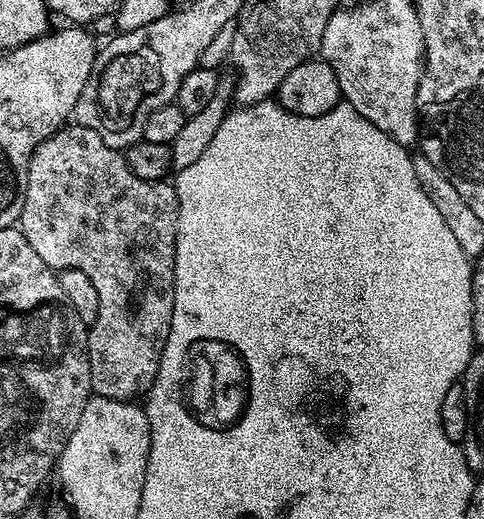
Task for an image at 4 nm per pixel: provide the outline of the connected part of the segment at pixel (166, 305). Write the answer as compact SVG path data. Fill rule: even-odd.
M84 122L65 124L50 138L42 141L30 158L24 205L18 221L20 231L23 232L26 242L30 242L30 246L34 246L34 250L38 250L38 256L42 258L42 262L46 262L54 270L66 268L82 270L94 282L94 290L98 290L98 310L94 322L88 329L88 357L92 371L92 390L95 395L115 400L135 401L147 393L158 374L162 350L166 346L166 338L170 334L170 318L174 314L174 286L176 285L174 266L176 265L176 227L178 226L179 205L175 183L169 182L167 179L143 180L140 178L134 170L130 170L127 155L121 149L108 145L103 135L95 127Z

